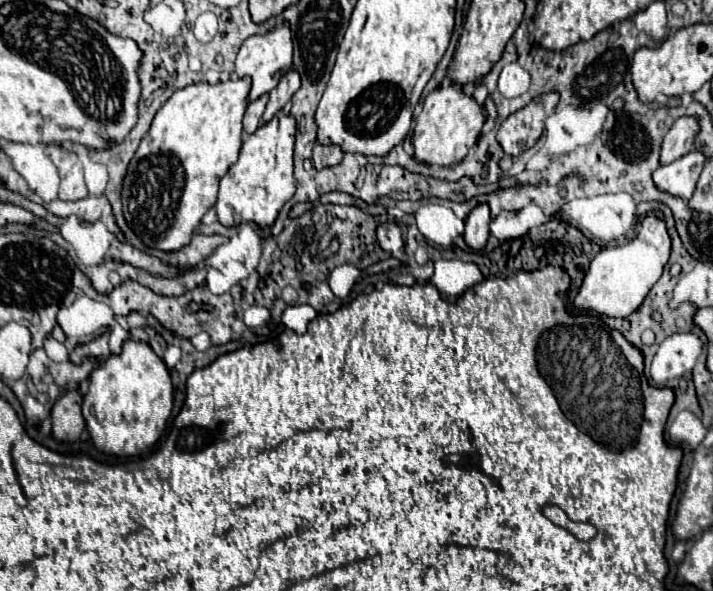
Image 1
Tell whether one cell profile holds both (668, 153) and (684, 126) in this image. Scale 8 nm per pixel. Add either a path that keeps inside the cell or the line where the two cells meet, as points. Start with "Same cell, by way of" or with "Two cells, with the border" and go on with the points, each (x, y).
Same cell, by way of (672, 153)

